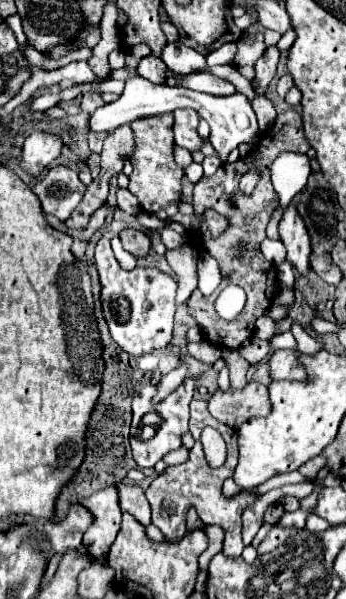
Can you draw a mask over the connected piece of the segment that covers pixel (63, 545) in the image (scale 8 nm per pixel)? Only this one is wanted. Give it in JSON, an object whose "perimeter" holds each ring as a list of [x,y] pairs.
{"perimeter":[[[81,504],[69,508],[69,514],[63,522],[47,522],[45,534],[53,544],[53,550],[65,554],[67,550],[79,548],[83,532],[91,526],[91,514]]]}

